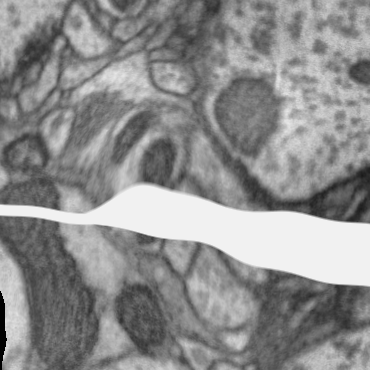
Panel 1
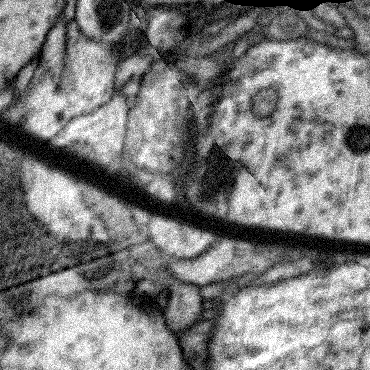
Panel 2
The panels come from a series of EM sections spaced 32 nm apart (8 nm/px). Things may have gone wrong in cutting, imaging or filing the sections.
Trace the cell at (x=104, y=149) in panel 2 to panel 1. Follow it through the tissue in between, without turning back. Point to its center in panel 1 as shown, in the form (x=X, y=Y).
(x=125, y=75)

